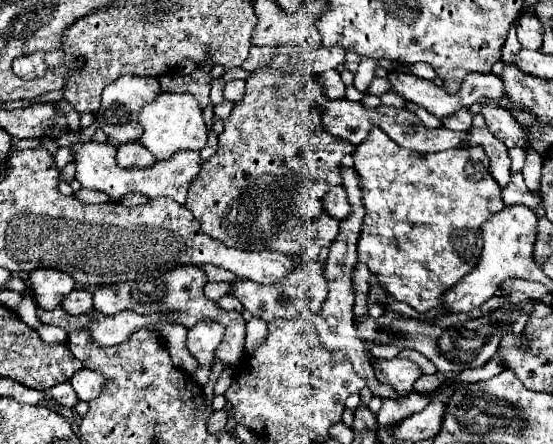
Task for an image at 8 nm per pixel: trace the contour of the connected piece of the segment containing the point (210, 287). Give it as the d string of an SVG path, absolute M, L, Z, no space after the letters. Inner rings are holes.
M207 282L207 286L203 288L203 292L207 294L207 298L211 298L213 302L217 302L221 296L225 296L229 290L227 282Z

